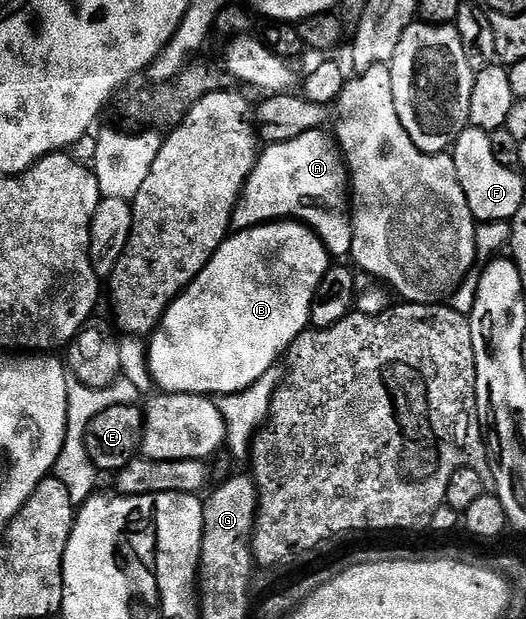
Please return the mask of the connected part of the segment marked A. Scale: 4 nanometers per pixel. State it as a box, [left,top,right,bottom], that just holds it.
[234,130,354,257]

